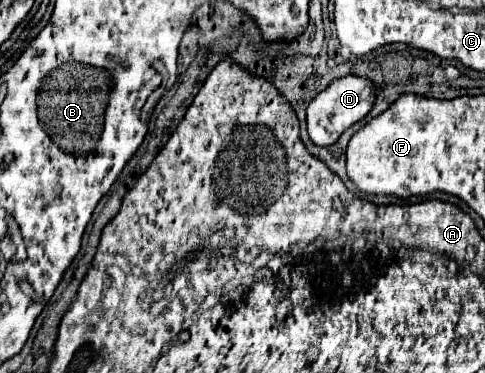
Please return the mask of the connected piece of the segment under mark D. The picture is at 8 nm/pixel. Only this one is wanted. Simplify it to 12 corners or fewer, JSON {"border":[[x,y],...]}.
{"border":[[334,80],[306,108],[310,140],[334,144],[374,108],[376,86]]}

